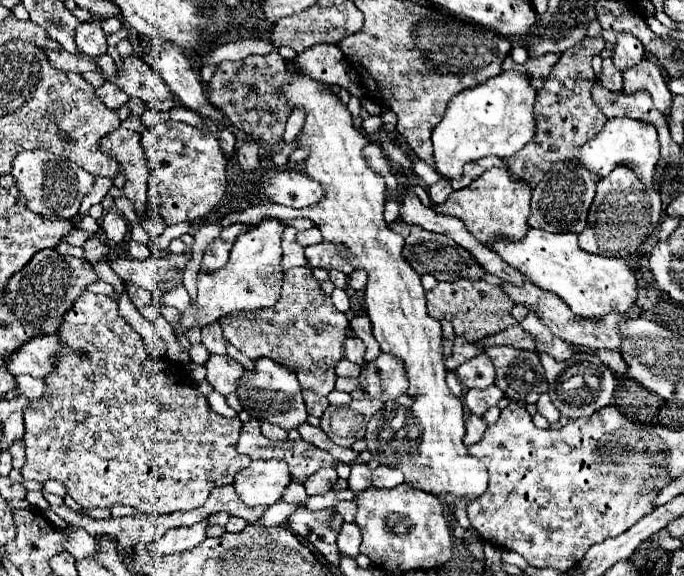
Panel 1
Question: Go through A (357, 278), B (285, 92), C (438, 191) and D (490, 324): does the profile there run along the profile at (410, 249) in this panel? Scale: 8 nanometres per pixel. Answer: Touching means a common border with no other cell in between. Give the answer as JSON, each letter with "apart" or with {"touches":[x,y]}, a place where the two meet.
{"A":"apart","B":{"touches":[402,250]},"C":"apart","D":{"touches":[461,278]}}

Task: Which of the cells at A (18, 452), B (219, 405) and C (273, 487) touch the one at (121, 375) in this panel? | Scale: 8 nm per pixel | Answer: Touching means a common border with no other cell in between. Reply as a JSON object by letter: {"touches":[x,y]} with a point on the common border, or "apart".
{"A":{"touches":[25,453]},"B":{"touches":[218,413]},"C":{"touches":[239,471]}}

